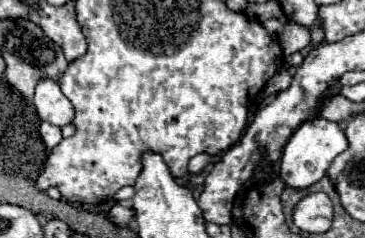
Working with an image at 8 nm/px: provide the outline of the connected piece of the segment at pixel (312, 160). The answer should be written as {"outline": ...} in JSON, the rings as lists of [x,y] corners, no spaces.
{"outline":[[[314,117],[302,123],[294,131],[294,135],[288,139],[282,151],[282,159],[280,159],[280,179],[284,185],[292,189],[308,189],[310,185],[318,183],[326,175],[336,155],[340,155],[346,149],[348,149],[348,141],[346,141],[344,131],[338,127],[338,123],[326,121],[324,117]]]}

